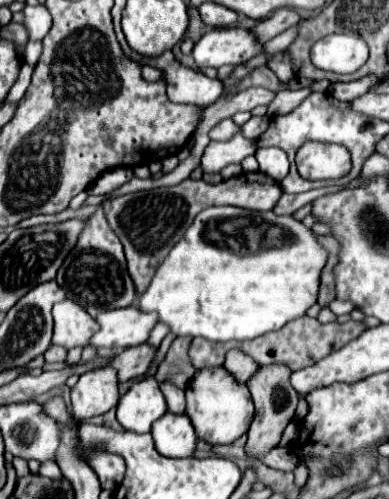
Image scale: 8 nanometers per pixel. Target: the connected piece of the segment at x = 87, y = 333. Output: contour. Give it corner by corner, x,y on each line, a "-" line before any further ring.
64,299
54,305
54,337
52,343
64,349
88,347
90,337
100,329
98,323
74,301

